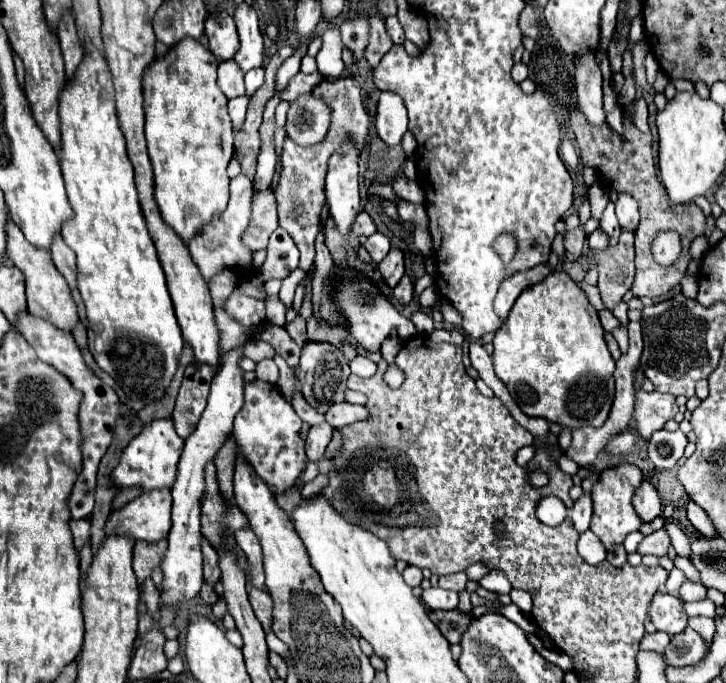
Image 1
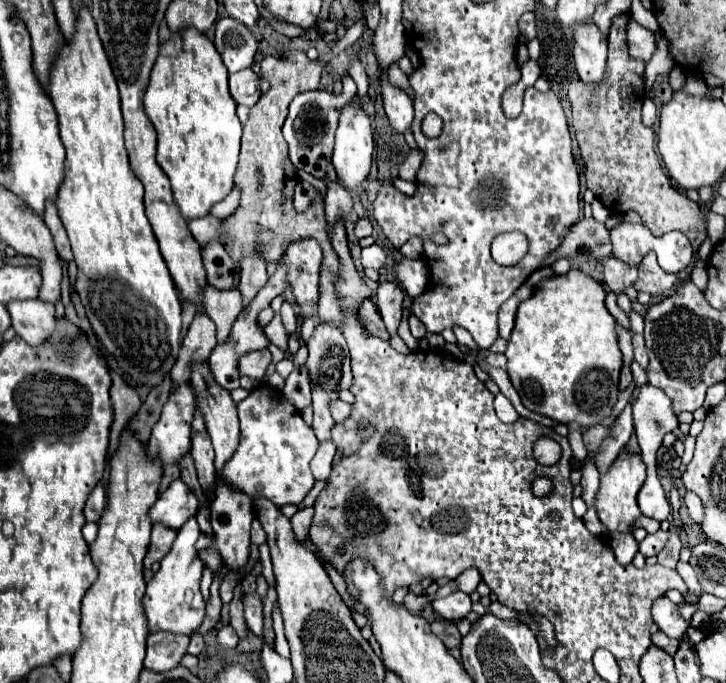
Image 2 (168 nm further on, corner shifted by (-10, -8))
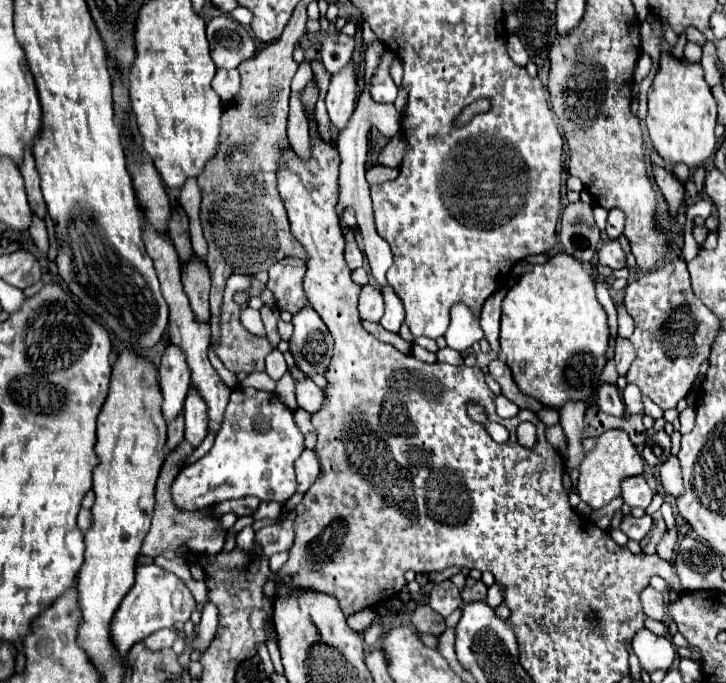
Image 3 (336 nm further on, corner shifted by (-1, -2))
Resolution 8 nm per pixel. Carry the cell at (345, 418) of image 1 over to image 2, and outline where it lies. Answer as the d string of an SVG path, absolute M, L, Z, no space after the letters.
M337 399L331 403L331 415L333 415L335 423L343 423L343 419L347 419L347 415L351 415L351 405Z

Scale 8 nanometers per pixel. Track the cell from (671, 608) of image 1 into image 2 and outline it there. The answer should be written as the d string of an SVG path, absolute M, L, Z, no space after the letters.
M667 597L655 599L651 613L653 613L653 621L659 625L659 629L661 629L665 635L669 635L669 637L673 637L673 639L679 639L679 641L685 637L689 625L687 625L687 621L681 617L679 607L677 607L675 603L671 603Z

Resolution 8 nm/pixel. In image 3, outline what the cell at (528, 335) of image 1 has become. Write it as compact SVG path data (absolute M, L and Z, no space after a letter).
M558 253L554 257L550 257L546 263L542 265L534 265L532 271L524 273L520 277L518 283L514 283L510 287L510 291L506 293L504 301L502 301L502 319L500 319L500 347L502 347L502 353L504 353L504 359L506 359L506 365L512 369L512 375L514 375L514 381L518 385L518 389L524 393L524 395L530 395L534 399L538 399L540 403L544 403L546 407L556 407L560 409L566 401L586 401L590 399L590 395L600 387L600 375L602 375L602 369L604 369L604 355L606 355L606 349L608 349L608 323L606 323L606 313L602 309L602 305L598 303L596 299L596 291L594 291L594 279L592 275L586 271L586 267L566 255L566 253Z

